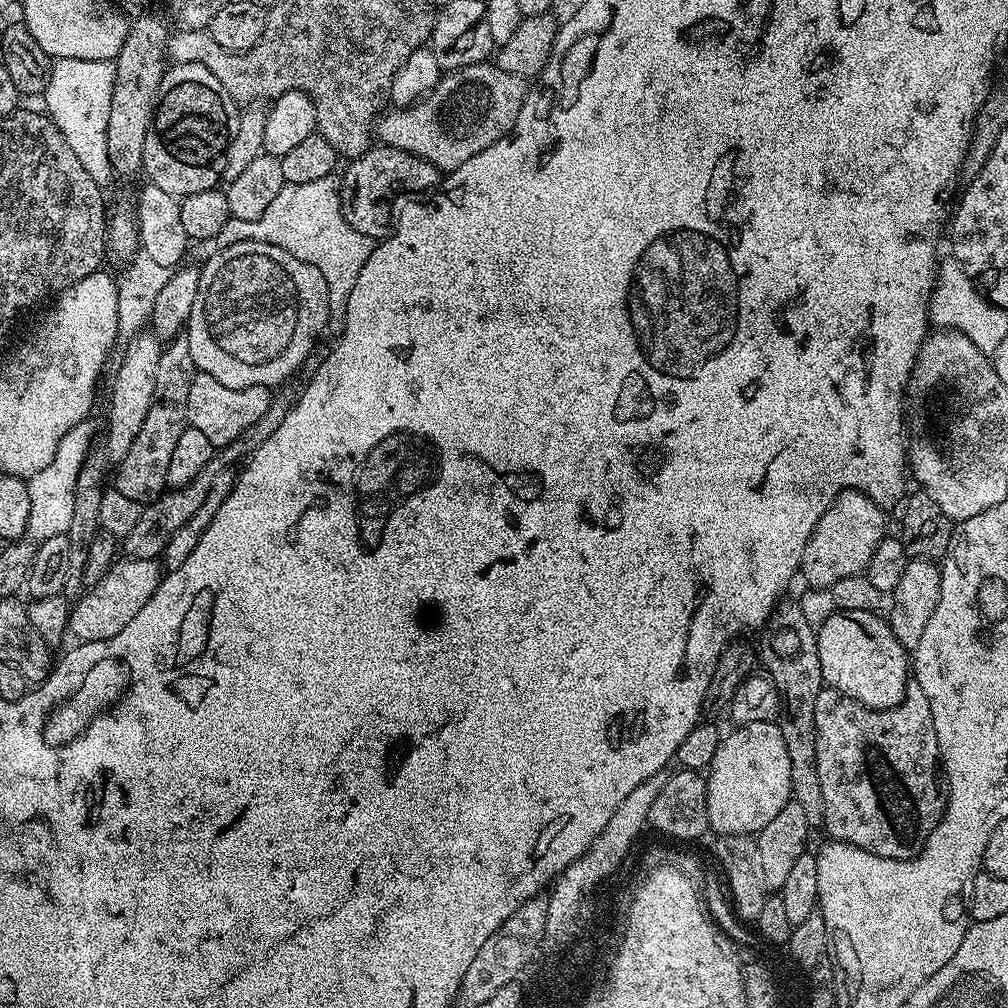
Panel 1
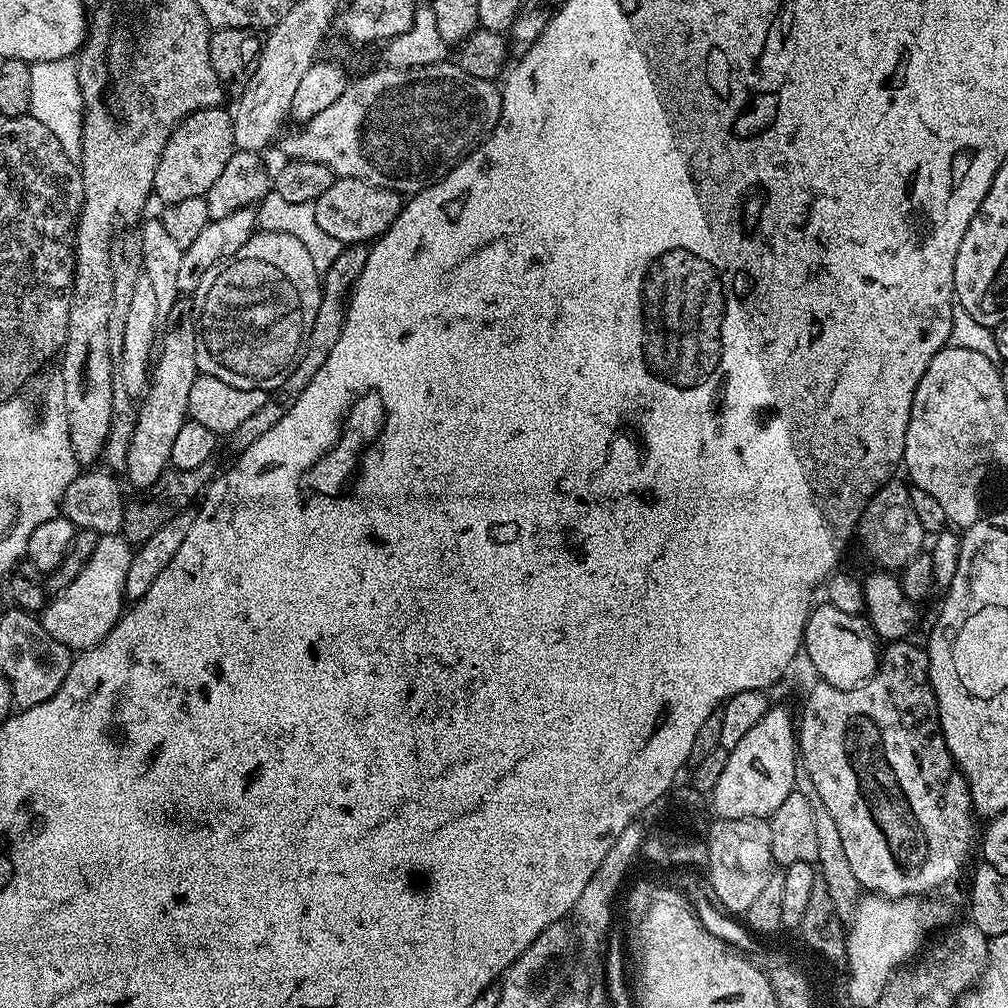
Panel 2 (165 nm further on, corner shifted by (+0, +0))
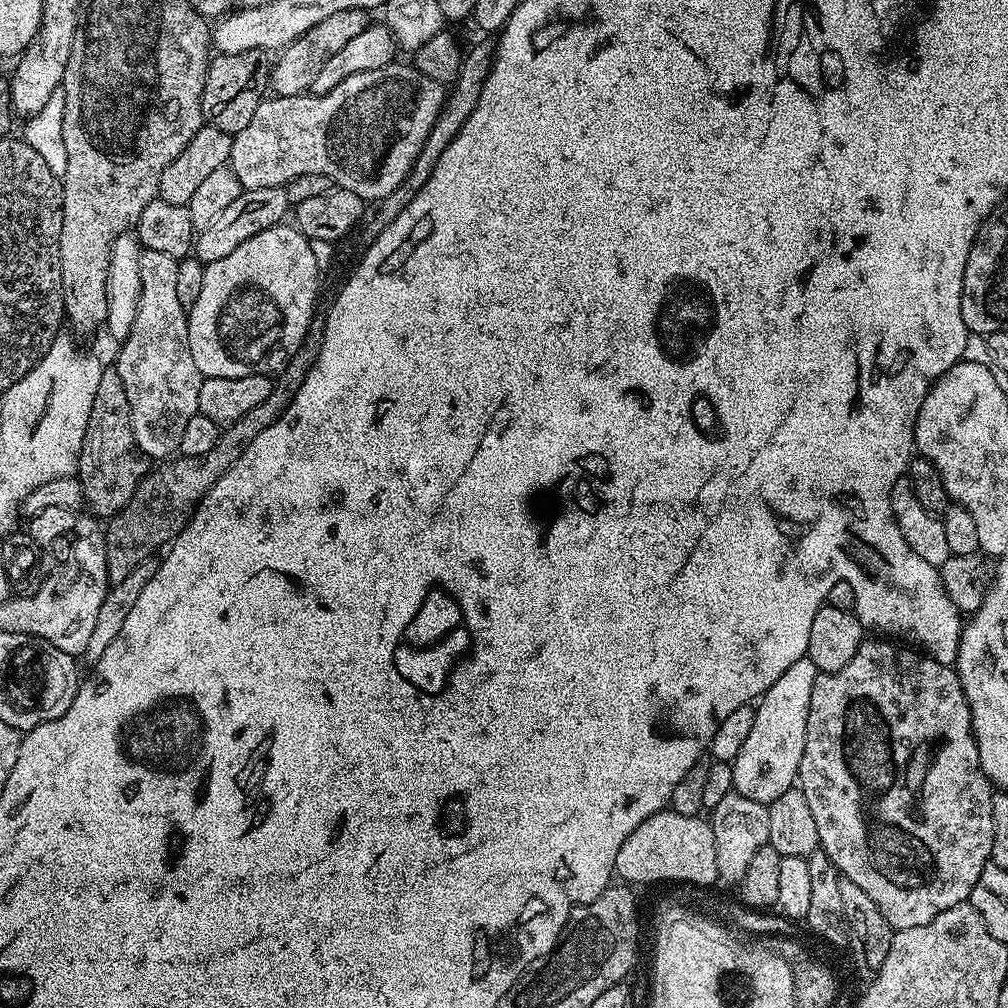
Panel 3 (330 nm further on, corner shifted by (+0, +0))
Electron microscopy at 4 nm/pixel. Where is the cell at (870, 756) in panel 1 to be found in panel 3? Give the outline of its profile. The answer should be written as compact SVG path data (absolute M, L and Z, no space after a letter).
M865 638L858 646L858 654L854 654L854 658L850 658L850 662L842 666L842 670L817 675L814 690L810 690L810 714L806 718L806 746L802 750L798 786L802 794L806 794L814 826L818 826L819 851L828 855L843 879L866 890L866 894L870 894L874 901L874 906L882 910L882 918L886 918L892 929L899 930L910 926L926 926L926 922L942 914L942 910L950 910L950 906L958 906L971 897L974 882L978 882L982 870L992 858L994 785L980 765L976 735L972 733L972 715L955 667L938 662L911 647L901 646L891 639L879 639Z

